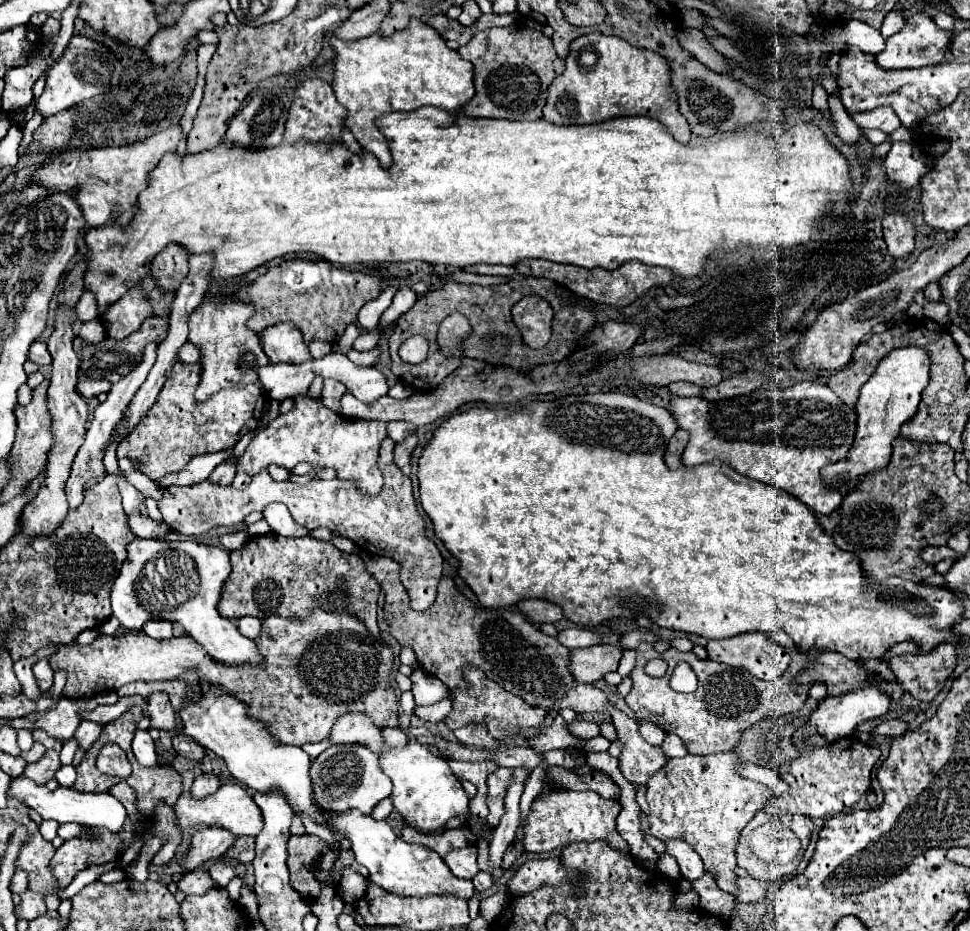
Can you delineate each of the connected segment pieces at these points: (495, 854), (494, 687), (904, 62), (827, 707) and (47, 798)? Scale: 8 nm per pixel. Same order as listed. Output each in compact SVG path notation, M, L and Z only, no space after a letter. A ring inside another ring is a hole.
M515 781L513 787L509 787L509 793L505 797L507 813L503 815L501 823L493 829L493 837L489 839L490 863L501 868L501 862L507 847L515 839L515 831L519 827L519 797L523 793L523 783Z
M467 667L465 679L467 679L467 683L471 683L469 691L449 691L449 697L453 699L453 711L445 717L445 723L449 729L457 729L457 727L469 725L469 723L485 721L489 727L489 733L497 741L503 741L505 735L517 735L517 733L523 733L525 729L531 729L531 727L537 729L543 723L545 709L527 705L523 699L505 691L495 681L487 679L483 671L477 671L475 667Z
M917 11L911 17L907 17L907 23L899 33L895 33L887 39L885 51L877 55L877 63L883 69L913 69L913 67L937 65L943 61L943 55L947 49L947 39L949 39L949 33L941 31L933 23L933 17L927 11Z
M865 687L865 689L849 691L849 693L839 695L839 697L827 697L827 699L809 715L809 725L813 725L823 739L835 741L835 739L853 735L855 729L857 729L857 725L859 725L861 721L867 721L867 719L885 715L887 709L889 709L889 703L891 703L889 697L887 697L885 693L881 693L879 689L875 689L875 687Z
M17 777L11 781L7 797L25 801L29 807L33 807L43 819L55 819L59 823L81 823L87 827L105 827L111 833L121 831L127 819L127 811L121 805L119 799L115 799L109 793L79 793L71 787L59 787L55 791L47 791L45 785L37 785L27 777Z

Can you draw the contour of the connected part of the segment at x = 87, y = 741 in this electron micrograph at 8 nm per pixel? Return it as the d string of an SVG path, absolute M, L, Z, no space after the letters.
M83 721L77 731L75 731L75 737L79 741L79 751L73 759L73 765L79 765L81 759L83 759L83 751L87 751L101 735L101 729L103 729L103 723L93 723L93 721Z

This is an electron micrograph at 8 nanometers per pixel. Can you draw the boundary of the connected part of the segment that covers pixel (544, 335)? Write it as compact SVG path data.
M538 295L525 296L513 307L513 321L532 349L542 349L550 341L553 315L549 303Z

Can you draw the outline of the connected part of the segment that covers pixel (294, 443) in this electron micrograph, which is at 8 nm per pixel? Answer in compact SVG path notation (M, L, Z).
M299 395L293 399L293 409L289 413L279 415L257 431L247 451L237 461L237 469L255 475L269 463L275 463L291 471L297 463L307 461L321 467L333 467L337 471L337 477L355 479L361 491L375 495L383 487L383 477L377 469L377 455L383 439L387 439L387 423L351 421L339 413L329 411L317 399Z

